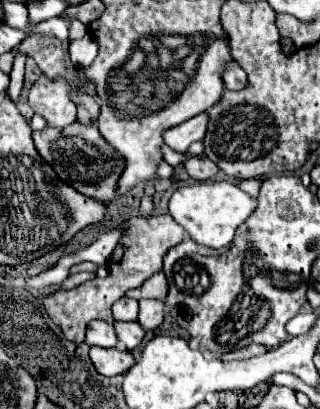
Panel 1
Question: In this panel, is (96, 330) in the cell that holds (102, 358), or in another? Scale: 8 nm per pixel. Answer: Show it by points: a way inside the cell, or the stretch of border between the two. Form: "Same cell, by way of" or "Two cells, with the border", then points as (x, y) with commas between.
Two cells, with the border (90, 346), (98, 346), (105, 348), (120, 346)

